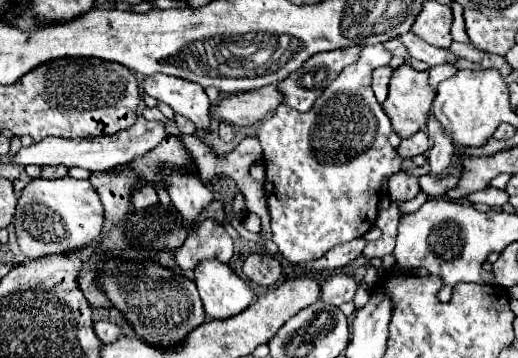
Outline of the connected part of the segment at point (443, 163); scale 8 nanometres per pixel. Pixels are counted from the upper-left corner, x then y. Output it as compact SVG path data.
M428 115L426 123L426 133L434 141L434 145L428 151L428 161L430 161L430 171L432 173L446 173L448 167L452 165L452 157L456 153L456 145L440 125L440 121L434 115Z

